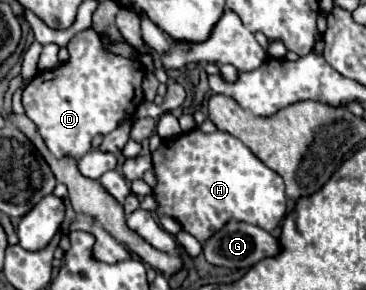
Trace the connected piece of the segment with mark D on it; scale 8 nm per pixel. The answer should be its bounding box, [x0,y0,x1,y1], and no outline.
[22,28,144,160]

